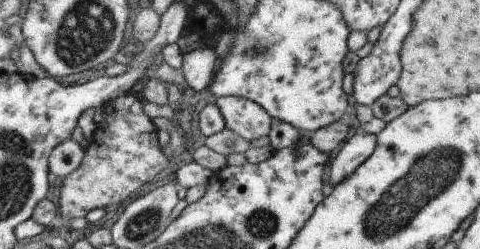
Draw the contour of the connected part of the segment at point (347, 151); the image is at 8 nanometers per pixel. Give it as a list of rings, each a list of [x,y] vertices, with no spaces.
[[[358,132],[353,134],[331,164],[331,182],[340,186],[356,170],[366,164],[380,146],[379,134]]]

